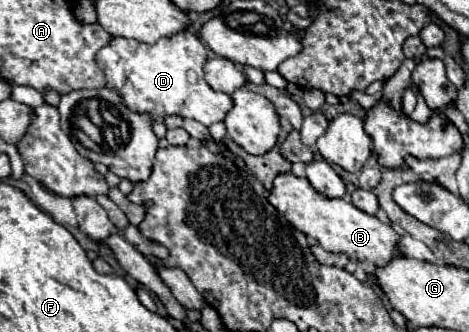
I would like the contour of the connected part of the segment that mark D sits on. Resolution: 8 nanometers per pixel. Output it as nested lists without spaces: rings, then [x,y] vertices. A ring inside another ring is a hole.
[[[182,31],[174,37],[164,37],[154,45],[114,37],[108,47],[98,51],[96,61],[106,73],[106,87],[118,91],[132,111],[150,113],[156,123],[162,123],[168,115],[180,115],[210,127],[216,121],[224,121],[234,101],[230,95],[218,93],[206,83],[202,69],[206,53],[206,47],[192,31]]]

